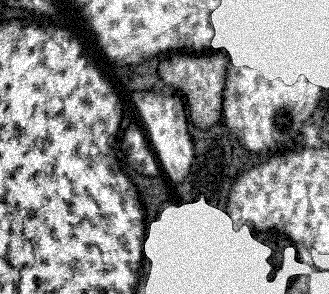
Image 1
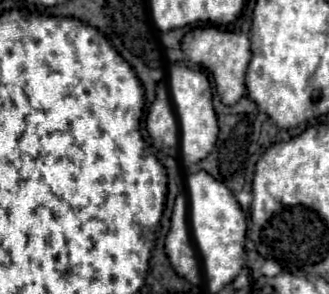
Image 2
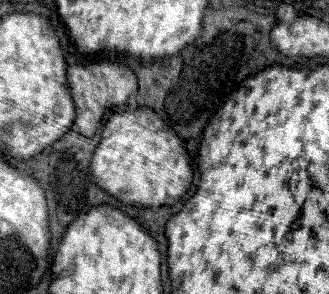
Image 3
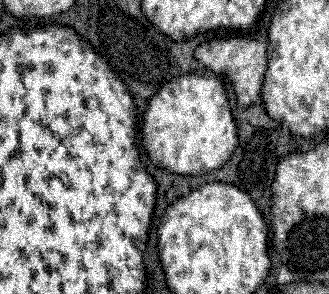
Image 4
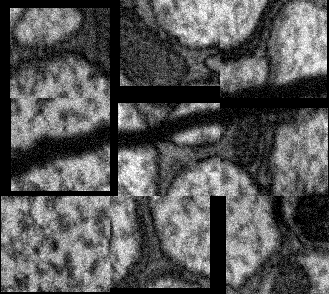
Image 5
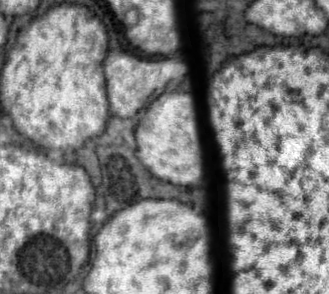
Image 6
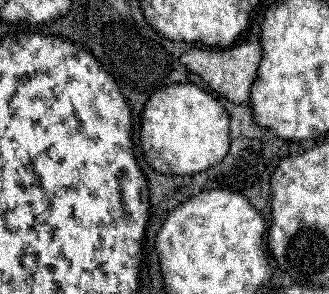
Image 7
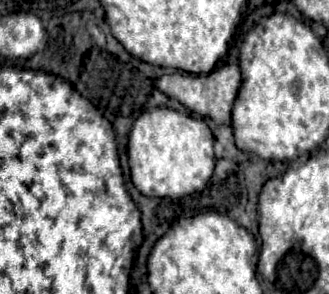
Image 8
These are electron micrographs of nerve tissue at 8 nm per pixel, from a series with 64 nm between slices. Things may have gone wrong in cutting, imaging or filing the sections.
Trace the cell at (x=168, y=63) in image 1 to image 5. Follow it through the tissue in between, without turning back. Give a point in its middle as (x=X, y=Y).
(x=243, y=79)

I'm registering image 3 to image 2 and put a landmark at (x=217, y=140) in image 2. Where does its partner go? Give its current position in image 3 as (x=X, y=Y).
(x=88, y=170)

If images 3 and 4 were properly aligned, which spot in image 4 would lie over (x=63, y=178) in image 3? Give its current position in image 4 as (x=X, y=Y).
(x=262, y=152)

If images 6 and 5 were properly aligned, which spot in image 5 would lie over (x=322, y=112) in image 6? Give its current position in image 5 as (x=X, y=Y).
(x=16, y=124)

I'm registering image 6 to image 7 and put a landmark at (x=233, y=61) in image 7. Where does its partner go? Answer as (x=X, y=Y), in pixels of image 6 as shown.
(x=134, y=73)

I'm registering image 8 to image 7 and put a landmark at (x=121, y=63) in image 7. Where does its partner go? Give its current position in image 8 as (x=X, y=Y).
(x=100, y=87)

